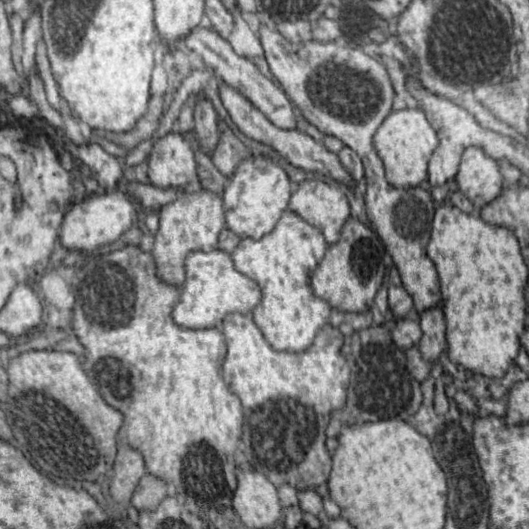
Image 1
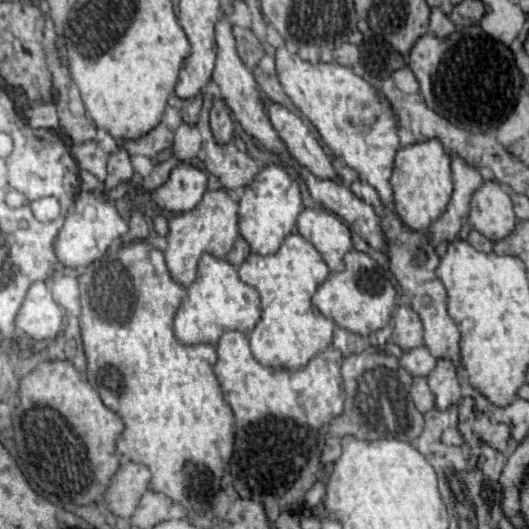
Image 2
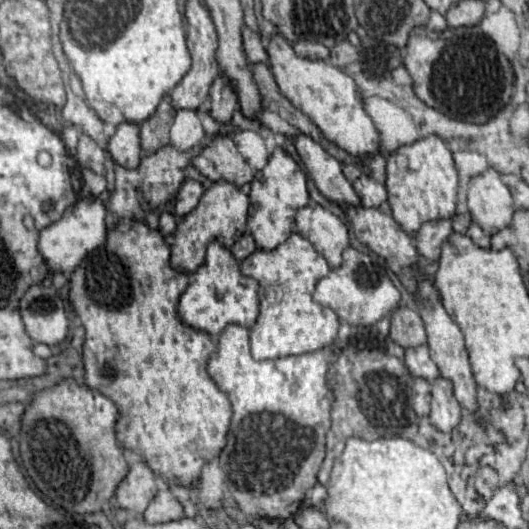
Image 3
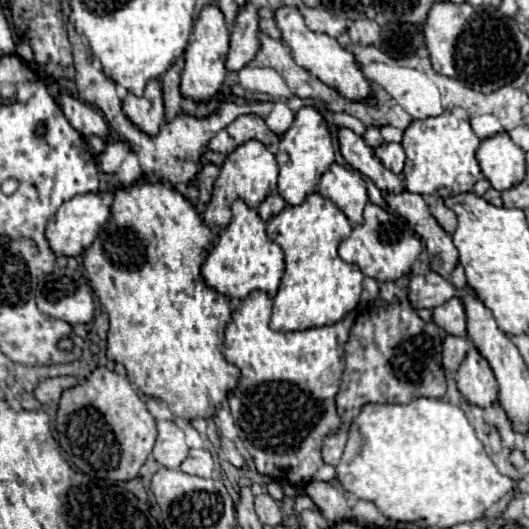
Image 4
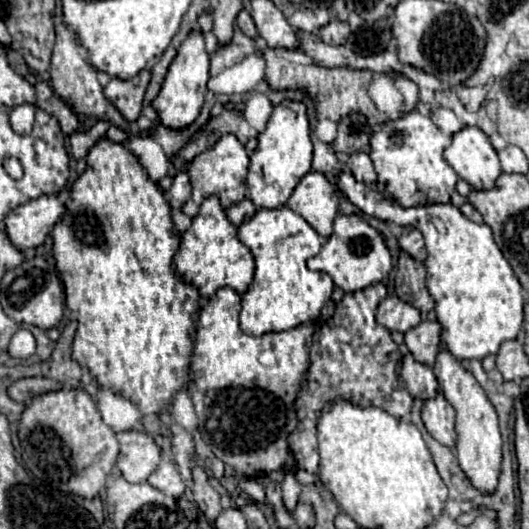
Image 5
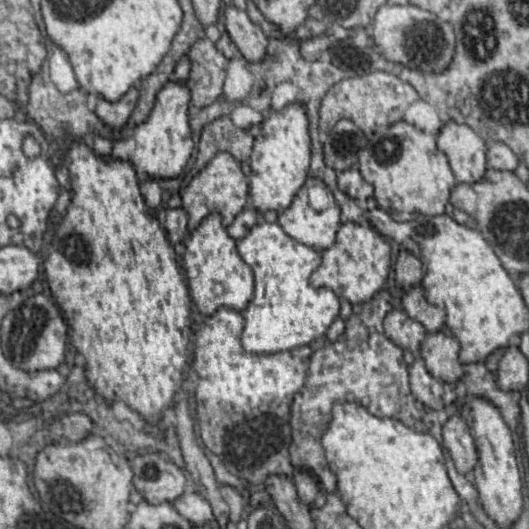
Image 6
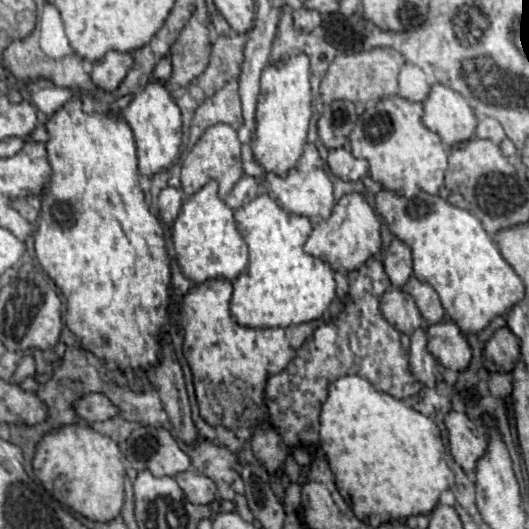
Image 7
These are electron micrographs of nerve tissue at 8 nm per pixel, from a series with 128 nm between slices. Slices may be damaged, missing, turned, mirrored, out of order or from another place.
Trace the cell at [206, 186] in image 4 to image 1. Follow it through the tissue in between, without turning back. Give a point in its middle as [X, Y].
[172, 164]

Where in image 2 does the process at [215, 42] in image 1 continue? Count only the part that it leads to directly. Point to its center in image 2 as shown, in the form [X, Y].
[300, 139]

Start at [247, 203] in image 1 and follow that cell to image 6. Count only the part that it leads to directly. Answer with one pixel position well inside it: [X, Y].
[281, 161]

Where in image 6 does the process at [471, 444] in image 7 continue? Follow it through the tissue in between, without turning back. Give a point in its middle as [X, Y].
[458, 439]

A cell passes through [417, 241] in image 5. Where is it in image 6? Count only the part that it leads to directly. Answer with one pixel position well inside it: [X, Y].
[408, 273]

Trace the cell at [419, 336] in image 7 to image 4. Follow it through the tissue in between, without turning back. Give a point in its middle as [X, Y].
[455, 348]

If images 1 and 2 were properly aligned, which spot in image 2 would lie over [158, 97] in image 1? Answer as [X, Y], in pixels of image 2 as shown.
[174, 118]

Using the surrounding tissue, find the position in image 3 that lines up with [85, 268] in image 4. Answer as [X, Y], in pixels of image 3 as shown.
[65, 289]

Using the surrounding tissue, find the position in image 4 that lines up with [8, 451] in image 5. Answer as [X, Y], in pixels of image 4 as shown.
[54, 451]

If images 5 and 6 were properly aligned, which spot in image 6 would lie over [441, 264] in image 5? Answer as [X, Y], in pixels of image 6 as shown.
[440, 273]

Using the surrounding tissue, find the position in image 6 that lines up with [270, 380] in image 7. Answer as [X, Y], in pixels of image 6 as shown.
[278, 403]

